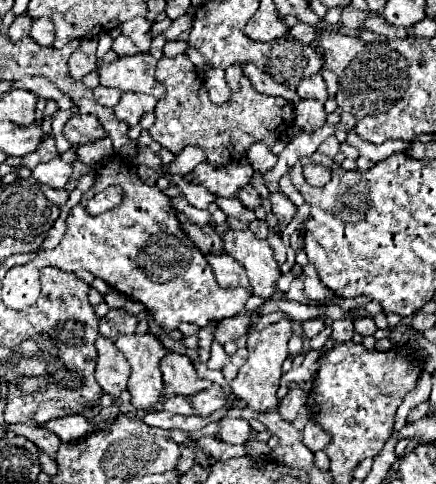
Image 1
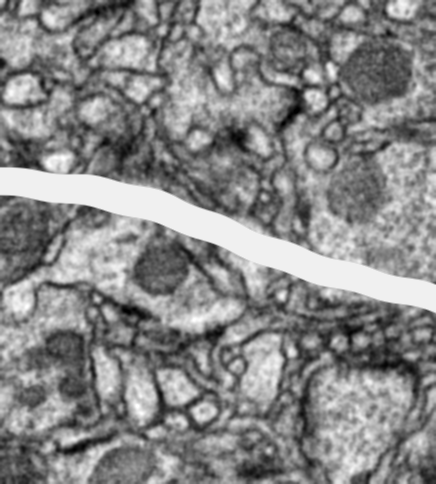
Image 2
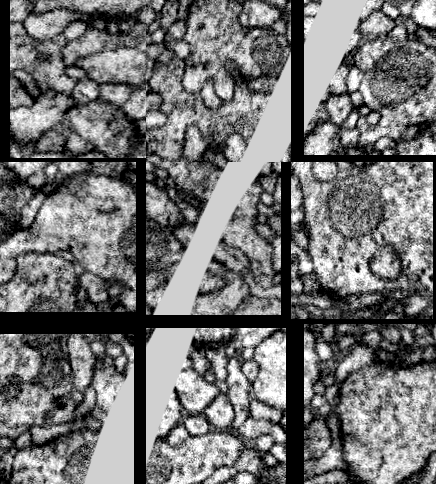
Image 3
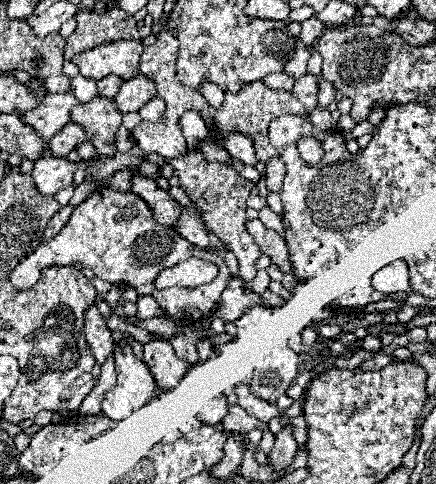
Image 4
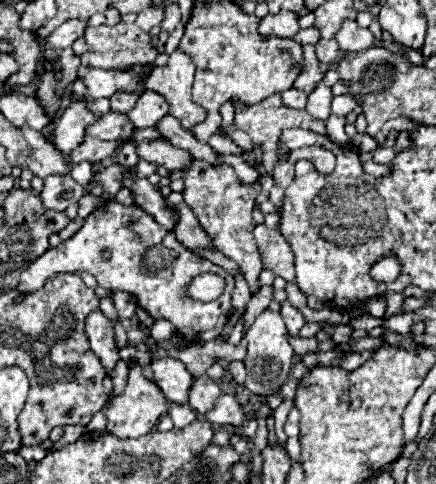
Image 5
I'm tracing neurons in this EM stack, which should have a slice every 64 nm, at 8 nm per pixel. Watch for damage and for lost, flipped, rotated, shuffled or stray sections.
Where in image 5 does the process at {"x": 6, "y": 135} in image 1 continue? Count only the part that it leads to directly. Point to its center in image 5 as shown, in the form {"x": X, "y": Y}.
{"x": 69, "y": 132}

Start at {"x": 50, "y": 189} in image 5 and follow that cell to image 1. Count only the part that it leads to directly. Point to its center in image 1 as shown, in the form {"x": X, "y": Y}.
{"x": 56, "y": 173}

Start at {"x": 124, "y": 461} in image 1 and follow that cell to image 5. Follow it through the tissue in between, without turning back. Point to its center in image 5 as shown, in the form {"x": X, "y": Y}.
{"x": 107, "y": 474}

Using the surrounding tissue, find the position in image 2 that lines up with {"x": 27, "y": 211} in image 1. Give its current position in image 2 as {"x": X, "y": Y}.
{"x": 23, "y": 225}

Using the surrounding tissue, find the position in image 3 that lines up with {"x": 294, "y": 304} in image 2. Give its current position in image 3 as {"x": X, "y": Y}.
{"x": 308, "y": 294}

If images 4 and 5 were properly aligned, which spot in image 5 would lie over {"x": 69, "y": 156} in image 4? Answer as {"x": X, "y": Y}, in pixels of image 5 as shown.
{"x": 78, "y": 168}

